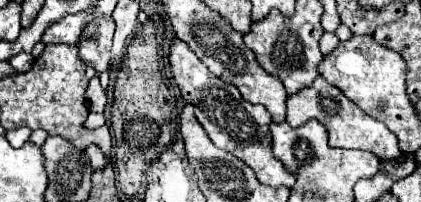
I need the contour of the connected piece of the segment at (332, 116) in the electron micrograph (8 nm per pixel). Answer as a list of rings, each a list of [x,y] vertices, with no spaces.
[[[317,77],[317,81],[311,87],[301,89],[299,93],[295,93],[287,99],[287,123],[291,127],[301,127],[309,119],[317,119],[319,123],[325,125],[325,129],[329,133],[329,145],[331,147],[371,151],[381,161],[399,159],[403,155],[399,145],[397,145],[397,135],[393,135],[389,131],[389,127],[385,127],[385,123],[369,117],[361,107],[353,105],[351,99],[347,99],[337,87],[329,85],[323,77]]]

